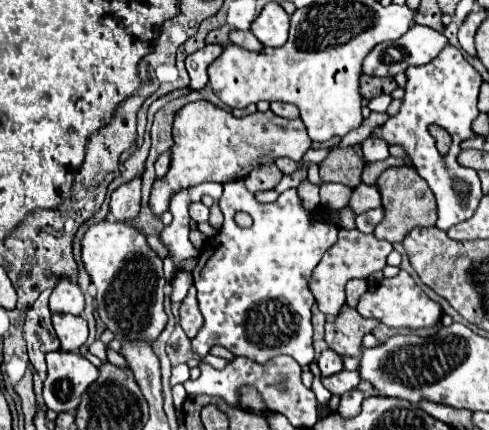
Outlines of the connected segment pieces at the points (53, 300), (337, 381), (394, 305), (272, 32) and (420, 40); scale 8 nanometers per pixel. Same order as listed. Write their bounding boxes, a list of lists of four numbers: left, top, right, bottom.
[[50,279,84,315],[322,369,362,395],[356,271,442,329],[250,1,290,47],[364,25,448,77]]

